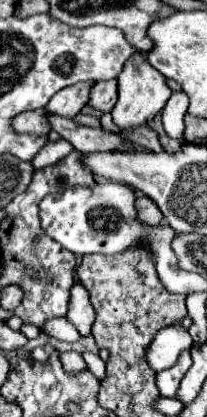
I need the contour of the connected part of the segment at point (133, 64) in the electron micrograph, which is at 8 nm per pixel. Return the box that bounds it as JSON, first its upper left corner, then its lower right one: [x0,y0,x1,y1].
[111,54,171,128]

